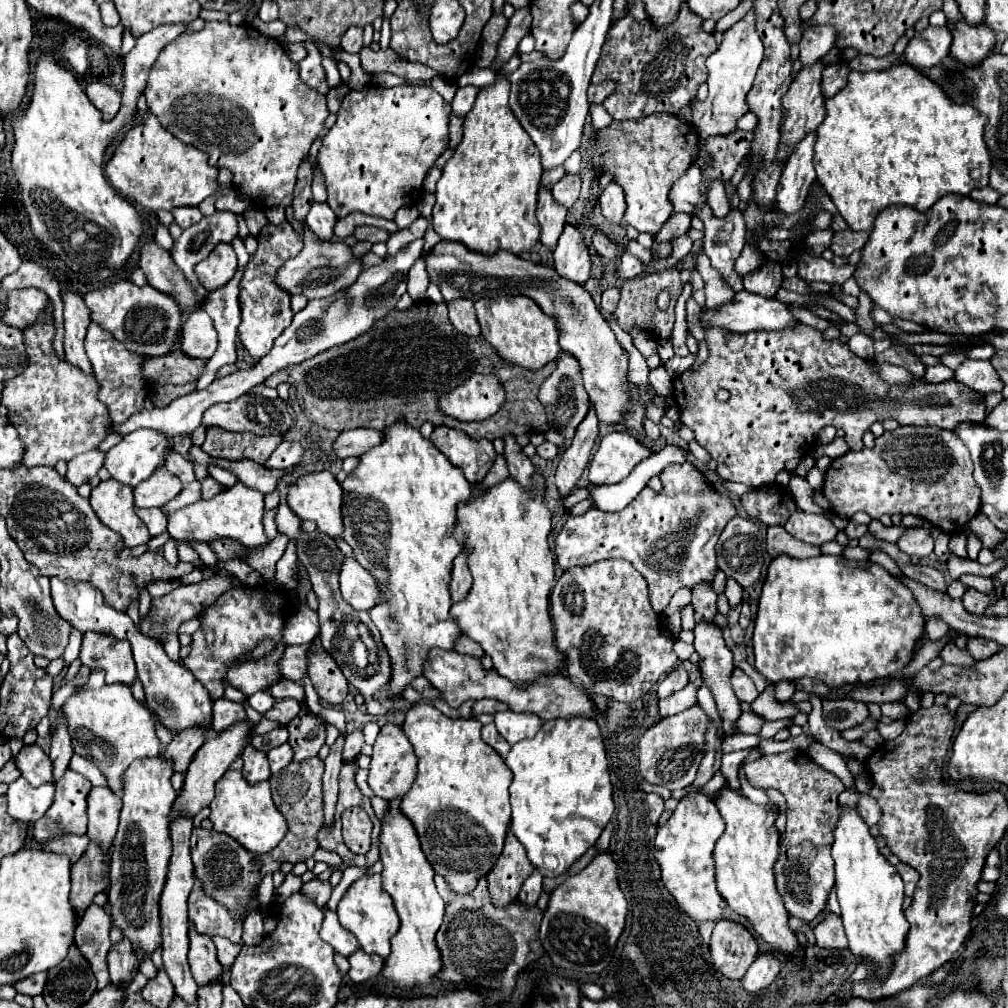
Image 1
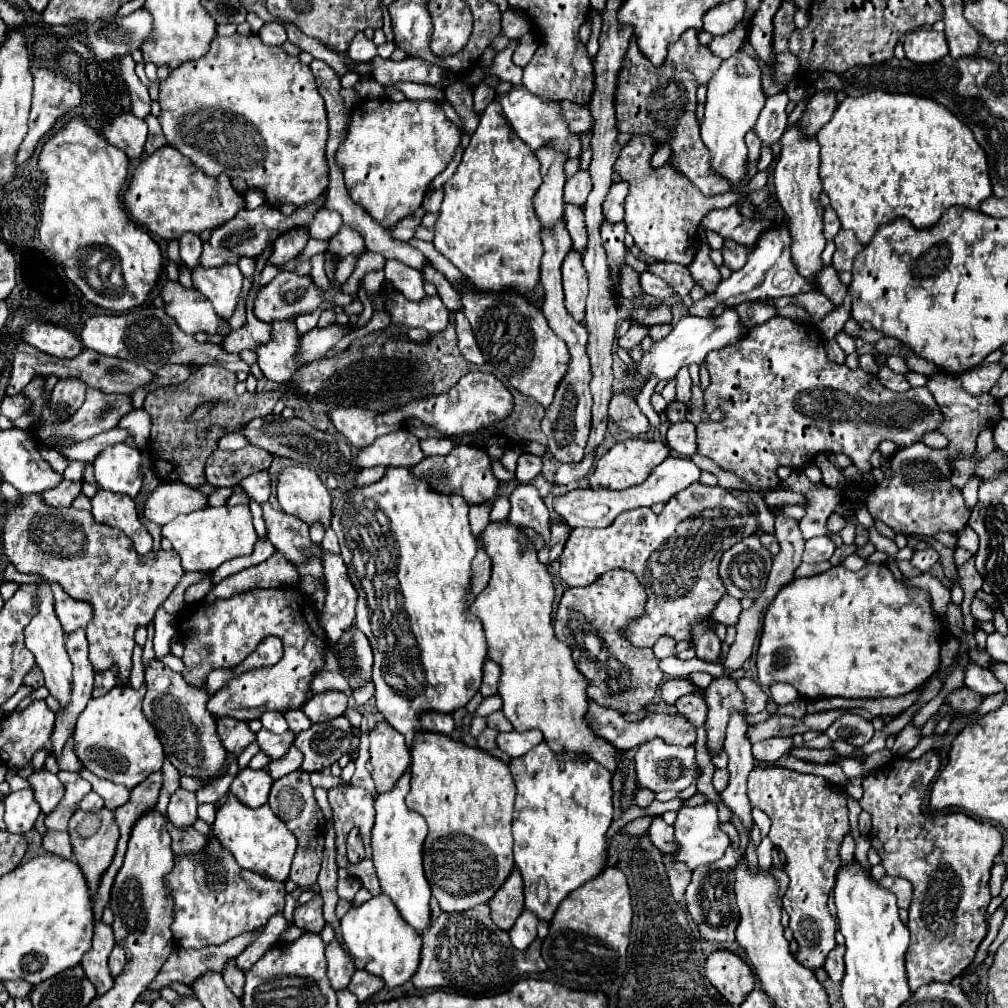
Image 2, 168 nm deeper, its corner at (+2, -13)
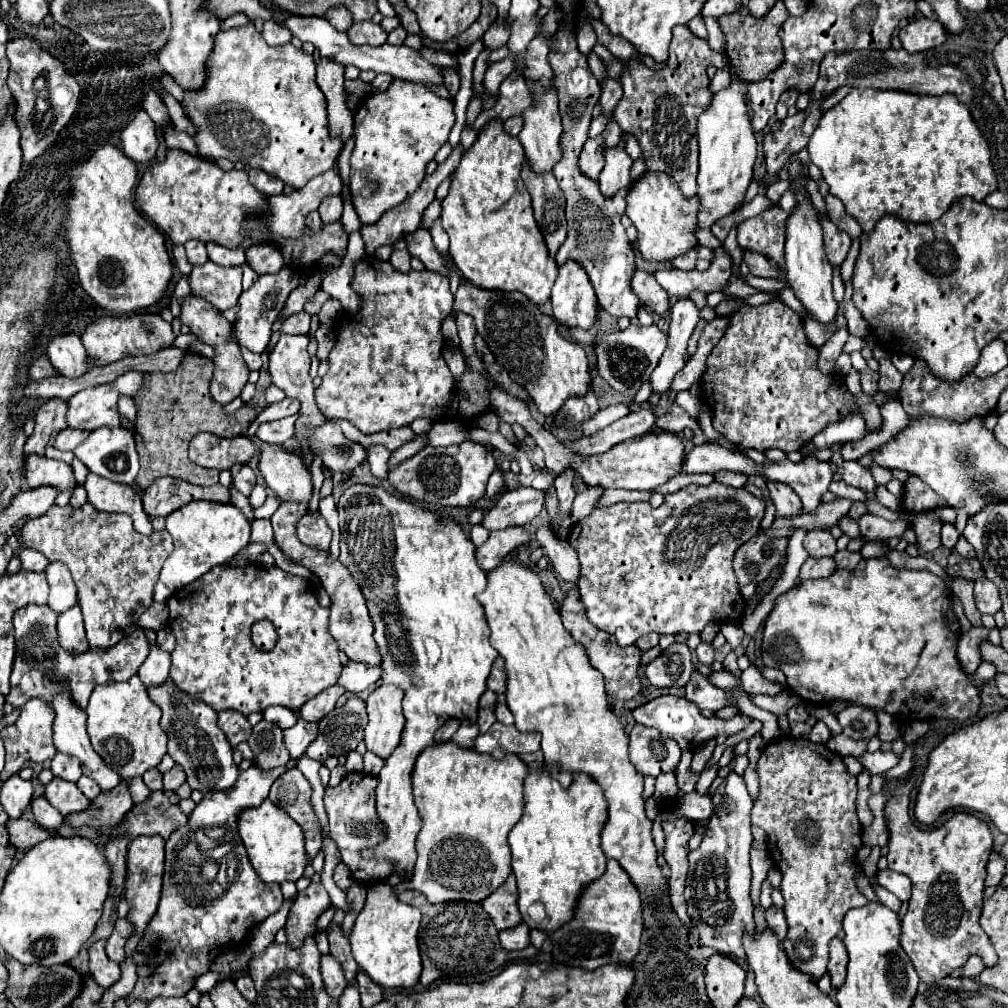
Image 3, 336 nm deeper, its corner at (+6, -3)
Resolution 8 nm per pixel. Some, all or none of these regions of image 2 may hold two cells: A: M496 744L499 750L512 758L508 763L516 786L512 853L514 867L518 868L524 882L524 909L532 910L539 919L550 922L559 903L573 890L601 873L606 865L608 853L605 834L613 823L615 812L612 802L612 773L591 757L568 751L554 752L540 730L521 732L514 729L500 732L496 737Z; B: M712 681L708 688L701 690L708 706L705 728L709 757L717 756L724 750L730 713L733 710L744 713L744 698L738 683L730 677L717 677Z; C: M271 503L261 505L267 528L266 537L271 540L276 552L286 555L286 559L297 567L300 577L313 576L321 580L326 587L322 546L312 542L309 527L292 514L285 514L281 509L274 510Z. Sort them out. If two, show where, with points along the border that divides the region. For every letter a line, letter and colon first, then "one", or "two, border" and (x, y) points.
A: two, border (543, 738), (526, 753), (515, 756), (512, 759)
B: one
C: one

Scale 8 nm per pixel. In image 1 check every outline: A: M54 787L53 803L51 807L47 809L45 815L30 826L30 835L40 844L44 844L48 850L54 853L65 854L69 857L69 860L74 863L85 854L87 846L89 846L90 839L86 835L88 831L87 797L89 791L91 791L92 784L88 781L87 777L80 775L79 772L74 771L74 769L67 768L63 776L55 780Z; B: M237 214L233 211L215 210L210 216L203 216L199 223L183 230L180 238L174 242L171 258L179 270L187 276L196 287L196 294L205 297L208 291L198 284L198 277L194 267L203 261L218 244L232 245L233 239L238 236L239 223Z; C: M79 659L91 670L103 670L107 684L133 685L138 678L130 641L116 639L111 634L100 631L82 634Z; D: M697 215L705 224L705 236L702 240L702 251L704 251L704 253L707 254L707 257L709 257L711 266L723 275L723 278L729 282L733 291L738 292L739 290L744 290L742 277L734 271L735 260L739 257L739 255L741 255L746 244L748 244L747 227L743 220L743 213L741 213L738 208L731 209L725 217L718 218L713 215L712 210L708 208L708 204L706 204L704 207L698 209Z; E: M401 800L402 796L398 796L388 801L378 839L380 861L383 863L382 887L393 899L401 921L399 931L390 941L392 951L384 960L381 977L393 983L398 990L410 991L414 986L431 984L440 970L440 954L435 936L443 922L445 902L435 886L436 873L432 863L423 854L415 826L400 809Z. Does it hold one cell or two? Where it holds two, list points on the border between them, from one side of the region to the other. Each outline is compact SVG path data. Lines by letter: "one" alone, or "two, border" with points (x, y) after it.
A: two, border (85, 834), (60, 833), (57, 836), (51, 837), (44, 844)
B: one
C: one
D: one
E: one

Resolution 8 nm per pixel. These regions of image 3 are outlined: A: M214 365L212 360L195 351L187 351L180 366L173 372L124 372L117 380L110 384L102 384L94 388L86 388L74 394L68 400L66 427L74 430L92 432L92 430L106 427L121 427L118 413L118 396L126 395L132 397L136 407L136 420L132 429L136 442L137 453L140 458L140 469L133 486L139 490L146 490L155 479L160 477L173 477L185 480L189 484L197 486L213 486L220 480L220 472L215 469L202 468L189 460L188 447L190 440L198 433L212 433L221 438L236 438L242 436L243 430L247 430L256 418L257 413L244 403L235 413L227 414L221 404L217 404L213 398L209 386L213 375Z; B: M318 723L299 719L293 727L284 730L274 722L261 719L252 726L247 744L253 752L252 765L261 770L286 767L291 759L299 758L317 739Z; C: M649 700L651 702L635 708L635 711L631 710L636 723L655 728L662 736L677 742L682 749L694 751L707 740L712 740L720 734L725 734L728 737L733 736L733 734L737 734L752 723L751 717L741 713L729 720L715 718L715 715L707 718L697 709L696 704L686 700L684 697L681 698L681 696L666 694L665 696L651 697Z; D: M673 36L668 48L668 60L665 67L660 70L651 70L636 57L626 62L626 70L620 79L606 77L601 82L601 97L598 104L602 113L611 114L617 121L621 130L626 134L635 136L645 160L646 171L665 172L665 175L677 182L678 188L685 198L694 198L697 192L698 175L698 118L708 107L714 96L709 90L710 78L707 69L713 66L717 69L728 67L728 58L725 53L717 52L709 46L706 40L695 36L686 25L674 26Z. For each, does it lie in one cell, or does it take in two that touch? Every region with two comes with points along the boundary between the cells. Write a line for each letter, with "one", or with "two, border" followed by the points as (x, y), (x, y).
A: two, border (143, 373), (142, 381), (132, 397)
B: two, border (284, 731), (284, 746), (291, 758)
C: one
D: two, border (620, 79), (622, 94), (614, 110), (610, 113)

